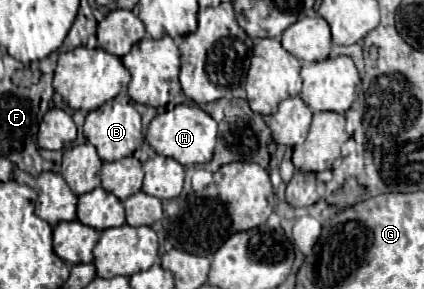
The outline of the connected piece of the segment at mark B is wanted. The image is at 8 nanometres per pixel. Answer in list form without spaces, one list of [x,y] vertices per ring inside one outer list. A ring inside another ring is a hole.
[[[110,100],[110,102],[106,102],[104,106],[92,110],[86,116],[84,136],[98,150],[98,156],[104,162],[114,162],[118,158],[132,156],[134,150],[140,148],[142,142],[144,142],[144,134],[142,126],[140,126],[140,114],[136,112],[136,108],[130,102],[122,104],[118,100]]]

